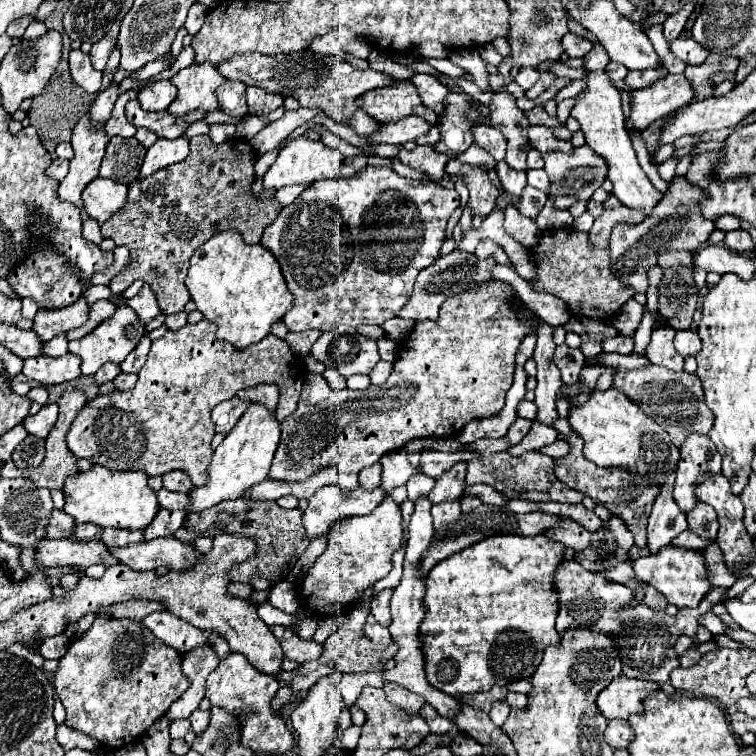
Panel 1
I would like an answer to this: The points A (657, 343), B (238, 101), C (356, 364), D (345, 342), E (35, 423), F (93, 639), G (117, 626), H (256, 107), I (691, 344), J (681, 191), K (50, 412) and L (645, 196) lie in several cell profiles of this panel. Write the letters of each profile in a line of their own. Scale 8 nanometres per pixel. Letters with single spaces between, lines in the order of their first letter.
A
B
C D
E K
F G
H
I
J
L

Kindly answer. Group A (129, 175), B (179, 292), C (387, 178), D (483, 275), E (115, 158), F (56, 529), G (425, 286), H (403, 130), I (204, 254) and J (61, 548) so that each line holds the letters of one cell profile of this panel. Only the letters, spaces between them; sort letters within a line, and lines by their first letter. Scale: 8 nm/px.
A E
B
C
D G
F
H
I
J

